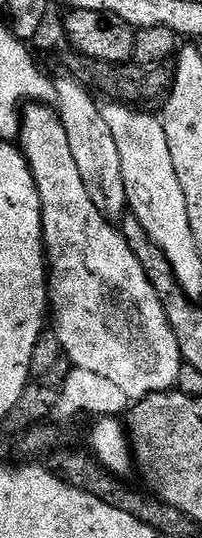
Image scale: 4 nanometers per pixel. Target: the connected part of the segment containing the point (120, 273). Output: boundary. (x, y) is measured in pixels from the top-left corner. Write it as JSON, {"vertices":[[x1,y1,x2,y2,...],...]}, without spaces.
{"vertices":[[37,102,24,109,19,147,33,172,41,198,51,328,57,333,64,359,70,360,73,368,91,370,91,374,100,374,115,382,115,386,119,386,119,390,123,390,123,394,127,394,133,402,156,392,176,389,183,361,179,342,167,322,159,294,155,294,155,286,151,286,139,258,135,258,131,246,122,236,120,227,106,220,99,206,91,202,87,186,83,186,83,178,79,176,79,166,71,154,67,130,63,130,56,111,45,106]]}

